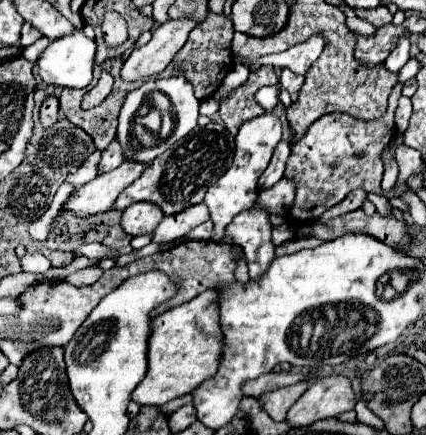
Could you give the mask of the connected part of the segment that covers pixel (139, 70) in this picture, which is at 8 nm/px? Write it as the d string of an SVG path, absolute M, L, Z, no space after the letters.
M188 18L170 20L162 24L154 34L152 40L136 48L124 62L120 76L124 82L138 82L150 76L160 74L174 58L174 54L186 44L188 32L196 26L196 22Z

